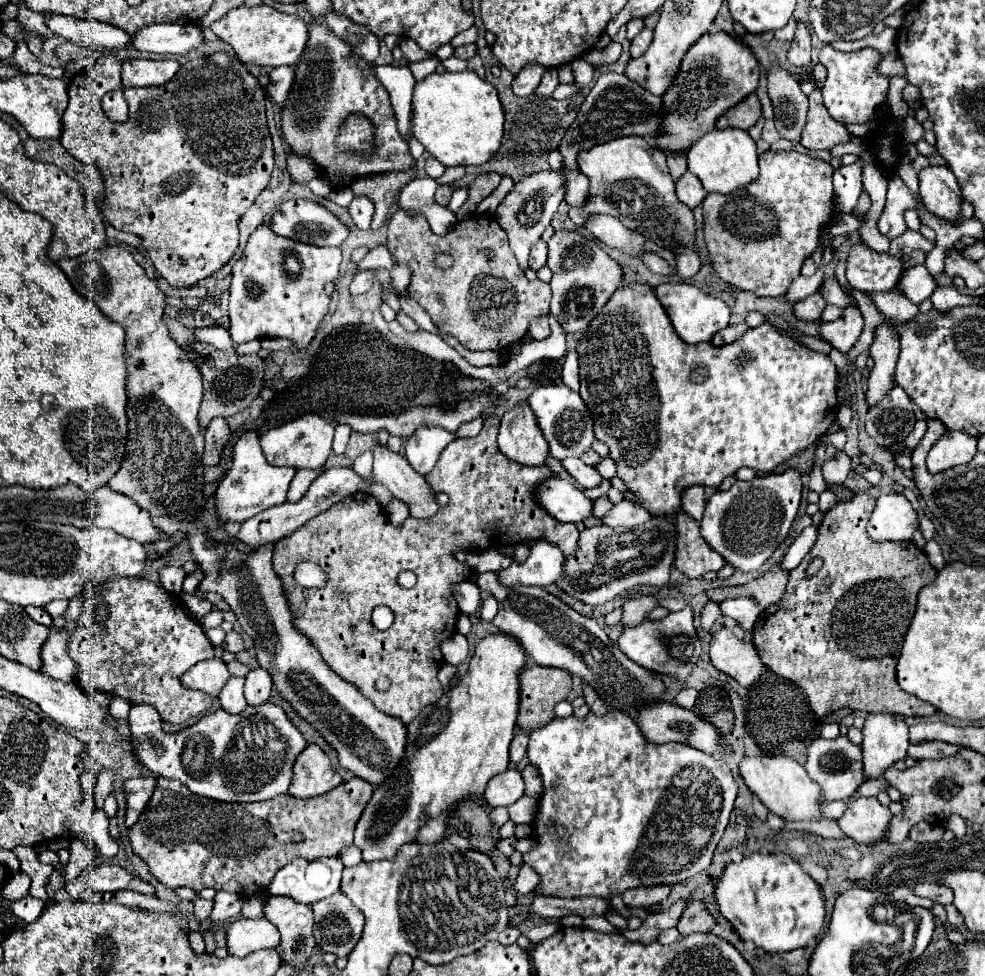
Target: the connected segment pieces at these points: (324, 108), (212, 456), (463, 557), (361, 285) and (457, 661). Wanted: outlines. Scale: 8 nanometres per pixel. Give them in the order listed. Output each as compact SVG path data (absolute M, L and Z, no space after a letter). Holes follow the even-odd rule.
M318 22L312 24L304 56L296 64L296 82L282 106L282 128L286 142L294 152L314 158L318 166L322 164L322 176L332 188L338 180L346 180L348 176L408 170L414 164L408 142L398 132L390 96L374 78L374 66L354 58L350 46ZM348 114L364 114L372 120L376 126L376 156L338 156L334 152L334 136L338 134L342 118Z
M214 418L204 430L206 448L204 448L204 466L216 466L222 458L226 444L230 442L230 428L224 418Z
M458 550L458 552L456 552L456 558L458 558L460 562L467 562L467 564L471 568L474 567L478 573L502 570L512 564L510 556L506 556L506 554L498 552L498 550L486 550L486 552L482 552L482 554L478 554L478 552L468 554L468 552Z
M362 270L354 276L352 284L350 284L350 292L356 296L356 294L364 294L372 288L374 284L374 278L376 278L376 272L374 270Z
M456 632L450 640L446 640L446 642L442 644L444 660L446 660L448 664L454 664L454 666L460 666L460 664L468 658L468 652L470 652L470 648L468 648L466 636L462 636L462 634L458 634L458 632Z

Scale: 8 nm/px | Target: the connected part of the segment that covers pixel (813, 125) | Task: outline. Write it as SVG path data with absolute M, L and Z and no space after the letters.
M810 78L814 84L814 92L808 96L810 100L810 110L808 110L808 122L802 132L800 144L806 146L808 150L830 150L838 144L844 144L850 140L850 132L846 130L844 124L836 122L826 106L822 104L822 90L816 82L816 78Z

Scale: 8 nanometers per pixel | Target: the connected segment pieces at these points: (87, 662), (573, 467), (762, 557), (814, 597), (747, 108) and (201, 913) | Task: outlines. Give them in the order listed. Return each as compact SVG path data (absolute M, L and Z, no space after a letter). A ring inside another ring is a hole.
M114 578L106 580L106 584L92 584L86 590L84 614L78 618L78 626L72 632L72 640L68 644L68 654L80 668L80 688L84 692L100 690L106 694L114 694L126 698L130 704L154 704L160 712L162 720L172 724L182 724L188 718L202 716L212 708L213 697L200 690L190 690L182 684L182 676L200 660L210 660L214 656L214 648L206 634L200 630L196 620L184 612L180 596L166 592L160 584L150 580L134 580L134 578ZM94 604L106 604L106 622L98 626L94 620Z
M566 458L566 460L562 460L562 466L568 470L568 474L570 474L584 490L588 490L588 488L598 488L600 482L602 482L602 478L600 478L600 474L596 472L596 468L586 466L586 464L584 464L582 460L578 460L578 458Z
M796 470L756 476L750 482L736 480L730 490L718 490L706 502L706 510L700 520L700 534L734 568L742 572L758 570L788 536L798 514L800 498L802 482Z
M856 494L852 500L838 502L834 508L830 508L818 526L818 540L814 548L806 554L800 566L790 572L784 598L774 604L774 608L766 608L754 624L754 644L764 666L776 676L794 682L804 692L814 714L820 718L842 706L864 712L888 710L902 716L934 716L938 712L932 704L902 692L896 680L896 664L916 610L916 594L922 586L934 582L936 570L914 542L870 540L866 524L874 504L876 500L870 494ZM816 556L824 560L824 566L814 578L806 578L806 568ZM826 580L832 582L830 588L826 592L818 592L818 586L822 586Z
M752 92L750 96L746 96L744 100L740 100L736 104L736 108L730 108L728 112L724 112L718 120L716 120L716 128L740 128L740 130L748 130L756 124L756 120L760 118L760 102L756 98L756 94Z
M194 898L194 918L198 920L198 922L204 922L208 916L210 916L210 912L212 912L212 900L202 900L202 898Z

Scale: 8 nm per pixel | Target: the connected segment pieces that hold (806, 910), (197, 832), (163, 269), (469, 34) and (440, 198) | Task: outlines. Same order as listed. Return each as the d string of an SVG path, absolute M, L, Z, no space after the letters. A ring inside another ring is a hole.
M752 854L740 864L728 864L720 882L716 884L716 902L726 920L732 922L734 930L744 942L754 942L758 948L774 954L806 948L810 940L816 940L826 928L826 906L820 886L794 862L788 854Z
M158 778L154 788L154 796L142 810L138 822L128 828L128 840L132 844L134 854L138 854L148 870L156 876L158 882L166 884L168 888L192 888L200 892L202 888L226 890L234 892L242 898L250 898L258 892L264 892L270 886L270 880L286 862L294 860L296 856L304 856L306 860L316 860L324 856L338 856L342 848L352 844L352 834L356 822L360 820L366 804L370 802L374 788L362 778L350 778L342 782L338 788L314 796L314 798L294 798L294 796L276 796L266 802L254 804L226 804L208 798L200 798L192 794L182 782ZM292 832L304 834L304 844L294 848L290 844Z
M224 52L186 62L176 72L174 80L170 80L164 86L158 86L158 88L126 88L124 94L126 94L126 102L130 106L130 116L124 124L110 122L100 108L102 96L108 90L116 90L116 88L122 88L122 82L120 82L120 60L116 60L114 56L100 56L92 66L88 66L84 72L76 74L68 86L68 98L70 100L68 100L68 108L64 112L64 118L62 118L64 126L62 126L60 142L64 148L68 148L68 152L74 158L82 160L84 164L96 164L98 170L102 172L102 178L104 178L104 200L102 200L104 210L102 210L102 216L104 216L104 220L110 226L114 226L116 230L140 236L142 248L148 252L158 274L164 280L168 280L168 284L174 288L188 288L188 286L212 276L214 272L218 272L234 256L234 252L238 248L238 222L240 222L242 214L254 204L254 200L268 186L272 166L274 166L274 156L272 156L272 140L270 140L270 132L266 126L266 114L264 114L264 98L266 96L264 96L258 80L248 72L248 68Z
M472 26L472 28L464 30L462 34L455 36L454 40L452 40L450 44L452 44L454 48L458 48L458 46L462 46L462 44L468 44L468 42L476 42L476 38L478 38L478 28L476 28L476 26Z
M444 184L444 186L438 186L438 190L436 190L436 202L438 204L442 204L442 206L448 206L448 202L450 202L450 198L452 198L452 194L454 194L454 188L450 186L450 184Z

